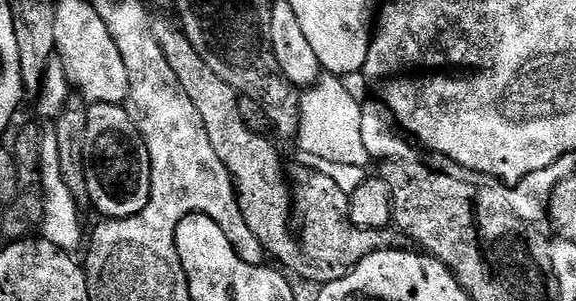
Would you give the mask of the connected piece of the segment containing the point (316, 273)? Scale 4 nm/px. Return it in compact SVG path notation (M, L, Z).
M153 18L154 39L162 45L162 54L174 77L178 77L178 85L182 85L194 109L198 109L198 117L202 117L202 125L206 125L210 145L214 153L218 153L218 161L222 161L222 165L226 165L226 173L230 173L232 184L236 186L236 200L240 212L246 217L246 225L250 225L250 233L258 237L269 256L276 255L275 262L281 268L287 269L293 276L301 275L308 283L323 285L346 277L346 273L375 251L401 246L399 230L368 231L354 225L349 192L340 188L338 180L320 171L300 171L296 175L296 215L300 218L300 239L296 239L296 227L292 224L292 191L284 176L279 149L266 136L251 131L244 124L240 92L226 85L226 81L222 81L222 77L218 77L218 73L214 73L202 57L198 57L198 49L190 45L186 33L173 20L172 23L168 19Z

